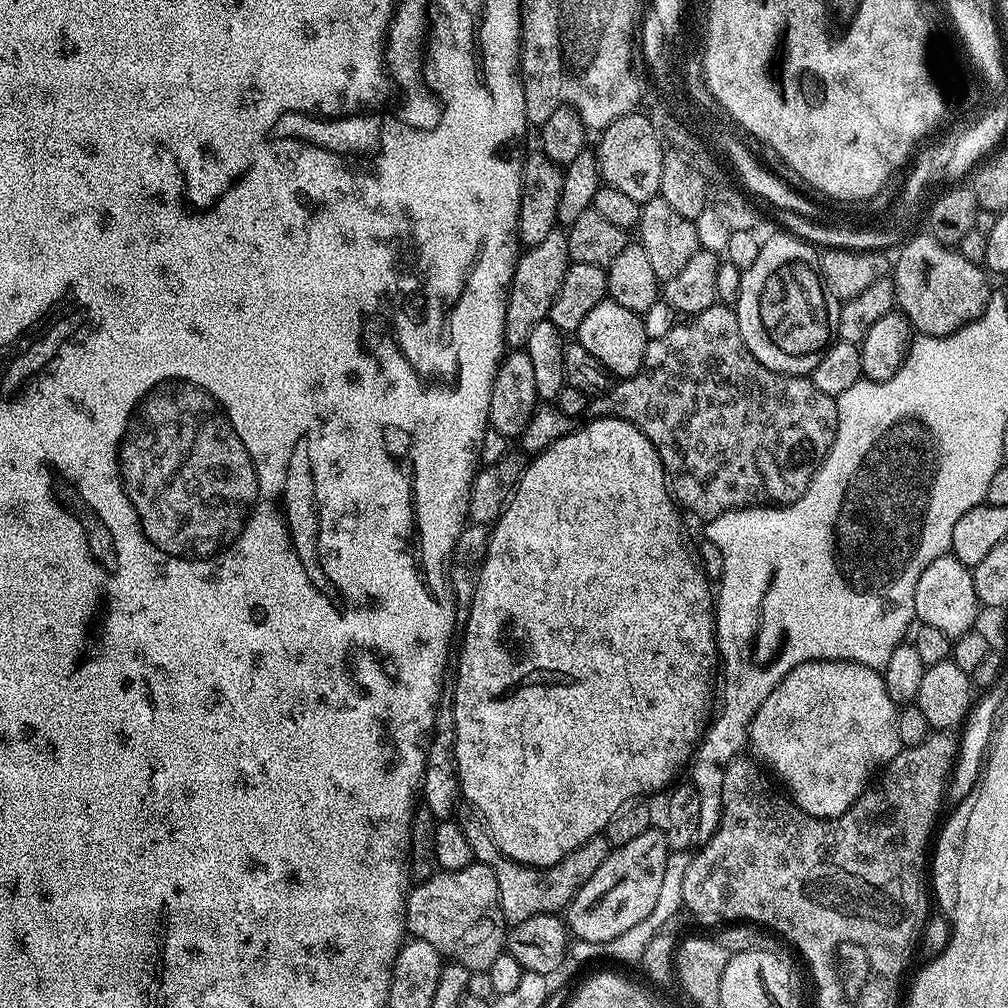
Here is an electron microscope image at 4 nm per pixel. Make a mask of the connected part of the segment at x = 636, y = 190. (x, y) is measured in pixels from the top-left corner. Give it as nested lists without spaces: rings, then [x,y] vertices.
[[[640,110],[627,112],[603,129],[599,136],[600,145],[595,145],[594,151],[600,163],[603,183],[626,194],[626,198],[635,200],[639,205],[657,196],[662,182],[662,162],[666,148],[661,135],[651,125],[650,118]]]

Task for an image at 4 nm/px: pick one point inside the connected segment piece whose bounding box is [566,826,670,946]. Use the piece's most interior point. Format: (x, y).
(625, 888)

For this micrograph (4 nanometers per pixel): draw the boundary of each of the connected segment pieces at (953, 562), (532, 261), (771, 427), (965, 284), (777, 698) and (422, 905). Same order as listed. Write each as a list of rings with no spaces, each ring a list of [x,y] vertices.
[[[951,554],[934,558],[934,562],[930,562],[930,566],[926,566],[926,570],[922,570],[922,578],[918,578],[918,586],[914,590],[914,610],[919,623],[935,626],[947,636],[955,638],[973,631],[977,627],[976,615],[982,612],[982,605],[974,590],[972,569],[966,567],[962,562],[958,562]]]
[[[560,230],[546,234],[542,242],[525,247],[521,251],[512,275],[512,285],[508,288],[504,342],[509,349],[523,349],[530,338],[532,327],[538,322],[547,320],[548,311],[562,286],[562,278],[566,274],[569,263],[568,238]]]
[[[717,303],[710,310],[702,310],[696,316],[681,319],[669,330],[663,338],[648,341],[646,354],[638,374],[617,379],[607,392],[591,397],[588,401],[587,415],[592,418],[611,418],[625,420],[634,425],[654,446],[658,458],[664,467],[664,475],[668,478],[669,489],[681,509],[693,512],[696,516],[711,518],[721,516],[724,512],[733,512],[736,508],[751,508],[753,506],[787,506],[810,486],[812,475],[826,458],[836,437],[838,426],[838,410],[833,397],[822,394],[818,386],[808,376],[783,376],[781,372],[770,370],[750,354],[746,342],[740,333],[735,307]]]
[[[930,234],[920,235],[913,235],[895,253],[890,275],[896,287],[896,303],[919,335],[949,336],[986,310],[990,276],[981,265],[966,262],[955,247],[938,242]]]
[[[811,660],[810,662],[802,662],[798,666],[794,666],[794,670],[790,670],[790,674],[783,676],[778,682],[778,686],[774,690],[770,690],[770,694],[766,694],[762,706],[758,706],[758,714],[754,714],[752,724],[748,728],[750,748],[757,752],[755,755],[769,769],[772,767],[780,775],[781,781],[779,780],[779,783],[786,789],[787,795],[793,804],[799,806],[806,814],[818,817],[819,820],[832,820],[835,816],[841,816],[864,793],[864,789],[873,773],[883,769],[884,765],[888,764],[900,752],[902,745],[898,738],[897,711],[898,705],[892,701],[890,694],[886,694],[883,675],[877,669],[867,668],[849,660]]]
[[[479,862],[453,872],[438,870],[428,880],[419,881],[409,891],[404,923],[415,939],[430,942],[441,957],[461,964],[471,973],[487,972],[490,962],[494,962],[494,958],[498,958],[498,954],[506,948],[506,921],[498,898],[498,878],[494,878],[494,870],[490,866]]]

